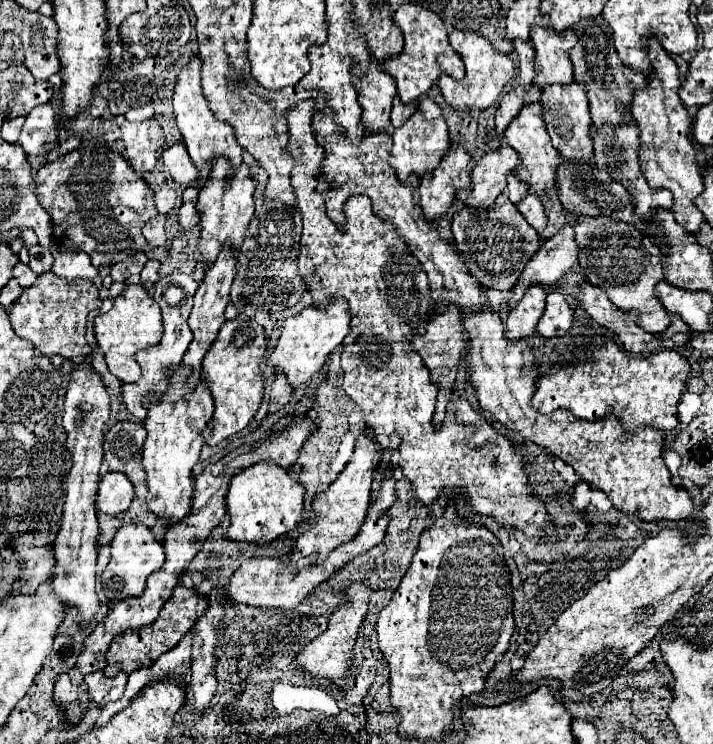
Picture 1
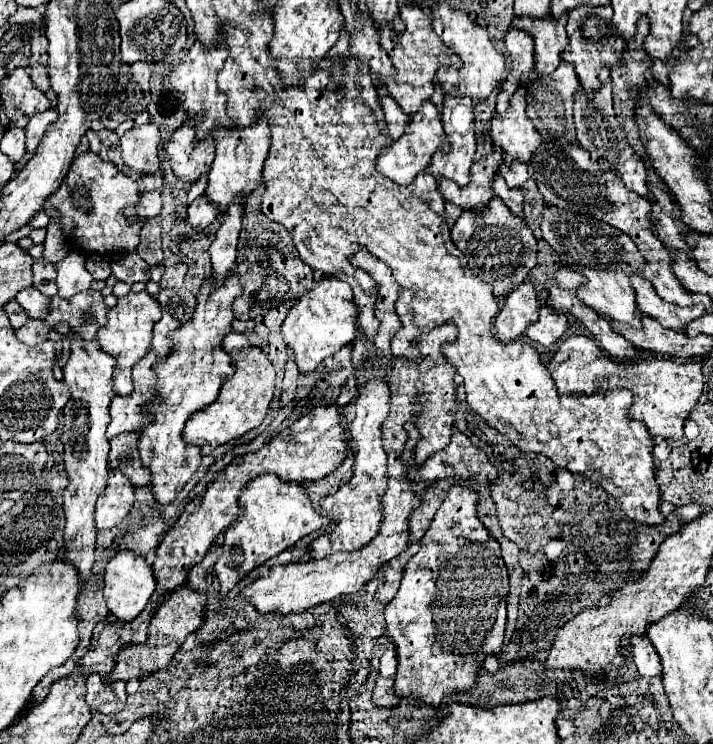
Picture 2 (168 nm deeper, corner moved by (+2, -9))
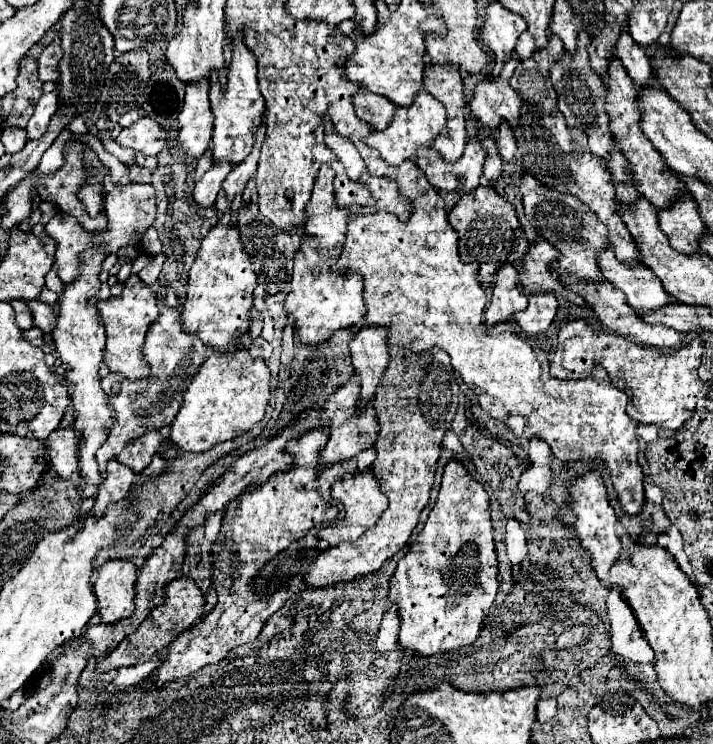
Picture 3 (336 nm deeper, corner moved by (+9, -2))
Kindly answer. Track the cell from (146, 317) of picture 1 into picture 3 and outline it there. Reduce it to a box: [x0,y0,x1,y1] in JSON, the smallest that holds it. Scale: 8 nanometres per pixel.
[97,275,159,381]

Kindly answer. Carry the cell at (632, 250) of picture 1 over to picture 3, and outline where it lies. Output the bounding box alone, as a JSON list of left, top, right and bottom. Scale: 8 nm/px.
[521,173,611,281]

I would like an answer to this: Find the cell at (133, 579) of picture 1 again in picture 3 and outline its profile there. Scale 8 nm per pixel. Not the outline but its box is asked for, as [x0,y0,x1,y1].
[93,559,137,623]

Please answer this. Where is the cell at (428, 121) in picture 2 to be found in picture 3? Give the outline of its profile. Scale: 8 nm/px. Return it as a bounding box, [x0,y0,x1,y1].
[365,91,445,165]

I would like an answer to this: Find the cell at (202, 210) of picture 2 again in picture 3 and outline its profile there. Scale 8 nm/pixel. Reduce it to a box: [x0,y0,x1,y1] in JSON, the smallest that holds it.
[193,163,231,209]

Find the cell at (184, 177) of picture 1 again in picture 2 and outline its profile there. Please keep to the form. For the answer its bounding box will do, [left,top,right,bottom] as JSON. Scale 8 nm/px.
[166,122,214,182]

